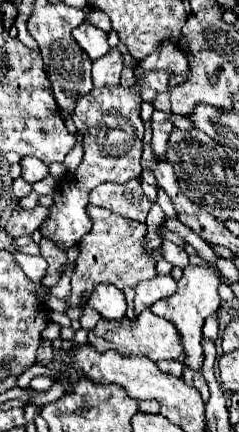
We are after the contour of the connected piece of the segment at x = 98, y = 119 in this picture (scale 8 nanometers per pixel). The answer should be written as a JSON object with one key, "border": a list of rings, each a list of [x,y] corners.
{"border":[[[102,87],[92,89],[88,95],[80,97],[74,113],[84,121],[86,133],[82,137],[84,159],[74,169],[74,179],[60,179],[58,193],[54,193],[54,205],[48,207],[48,217],[40,227],[42,237],[54,241],[62,251],[70,249],[92,229],[90,217],[86,215],[88,195],[94,187],[106,181],[126,183],[130,179],[138,179],[142,173],[140,155],[142,155],[142,137],[144,137],[144,123],[140,119],[140,105],[142,99],[138,97],[138,87]]]}

